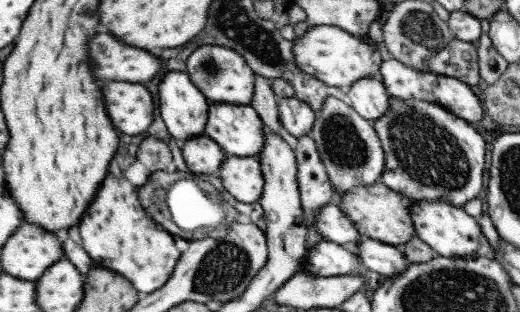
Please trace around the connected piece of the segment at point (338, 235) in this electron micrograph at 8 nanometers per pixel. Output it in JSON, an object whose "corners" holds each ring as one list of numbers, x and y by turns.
{"corners":[[328,203,318,209,313,221,313,228,328,242,336,245,354,243,355,245,364,239,352,222,342,213,342,210,335,203]]}

